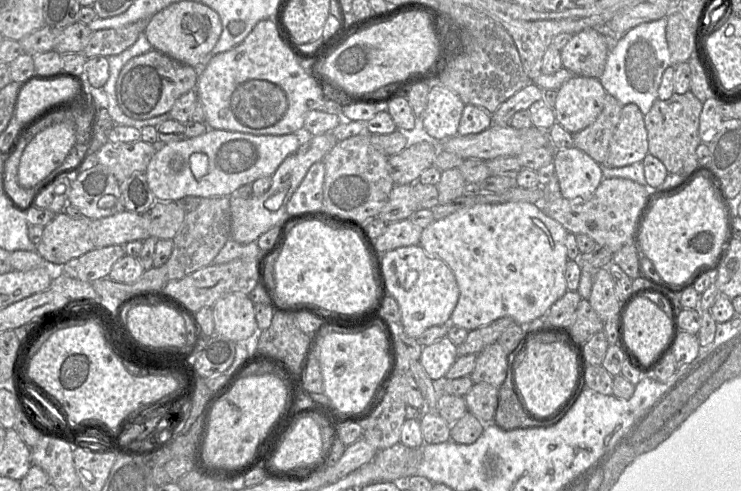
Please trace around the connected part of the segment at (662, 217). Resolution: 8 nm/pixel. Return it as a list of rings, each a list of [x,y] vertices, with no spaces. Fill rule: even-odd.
[[[697,178],[682,191],[655,194],[648,202],[638,228],[641,249],[659,275],[671,283],[683,282],[697,266],[711,261],[723,236],[723,209],[704,178]]]

